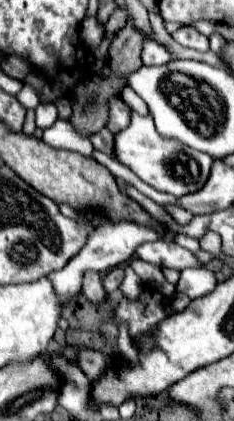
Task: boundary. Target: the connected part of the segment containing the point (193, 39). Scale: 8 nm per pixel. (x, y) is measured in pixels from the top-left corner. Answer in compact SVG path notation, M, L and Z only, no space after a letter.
M179 28L177 32L171 34L181 46L185 48L193 48L193 50L199 50L199 52L207 52L209 50L209 40L207 36L199 34L197 30L193 28Z

